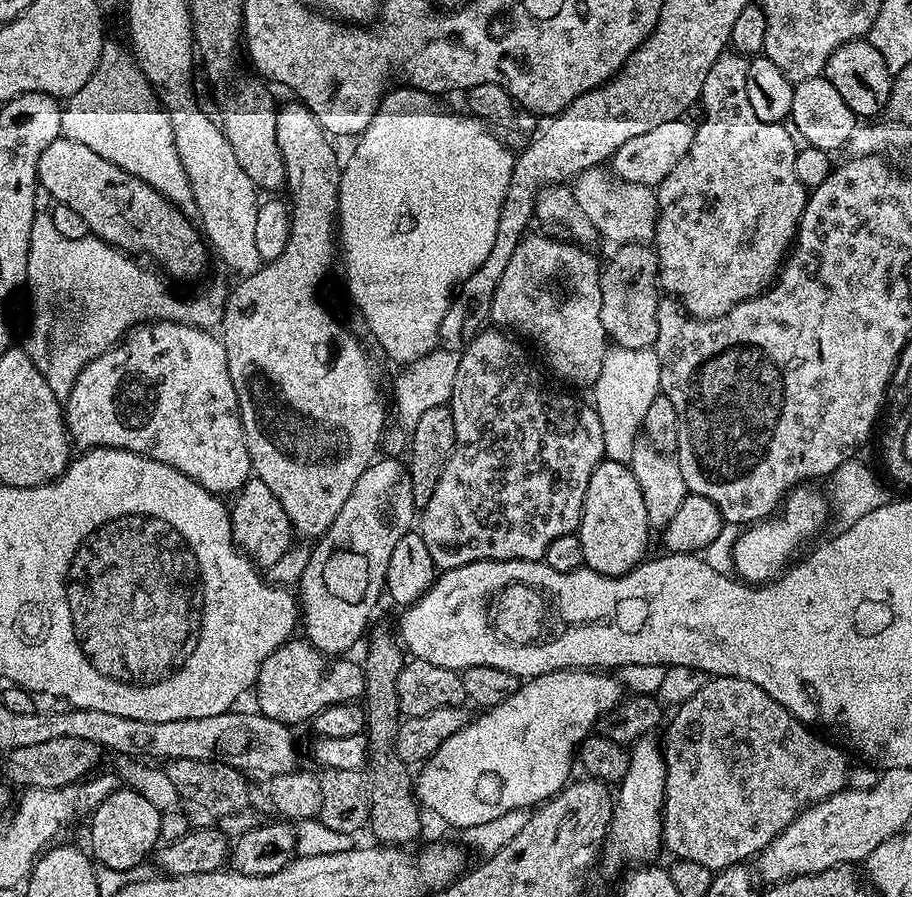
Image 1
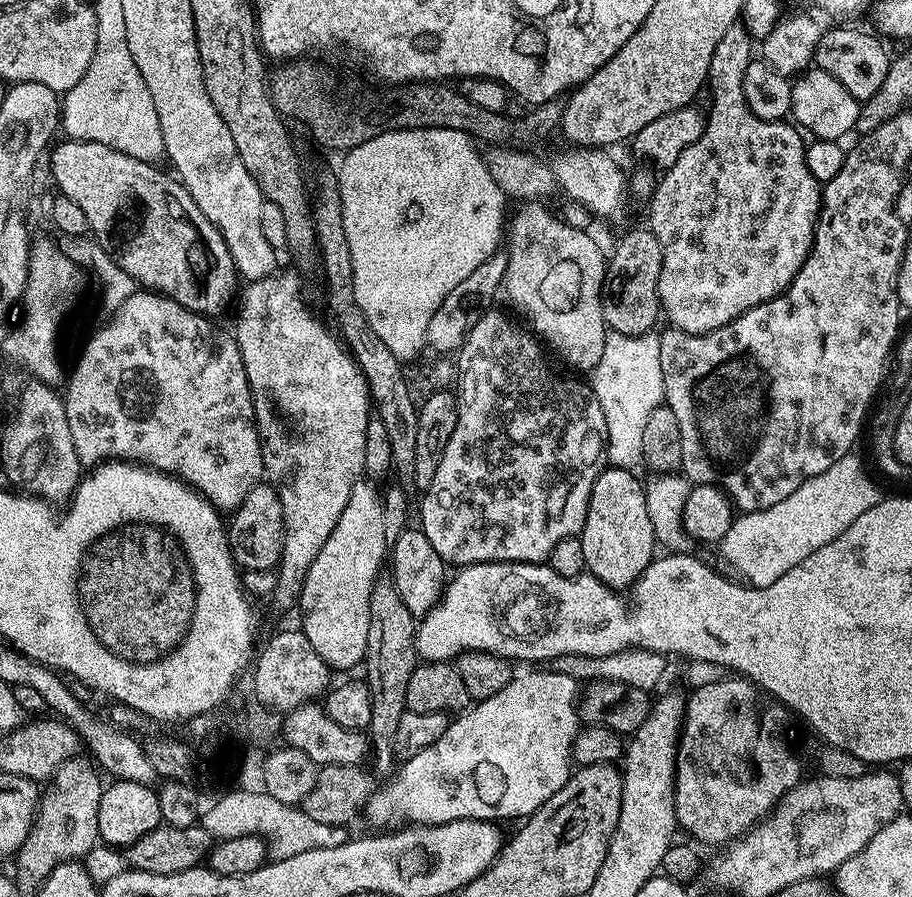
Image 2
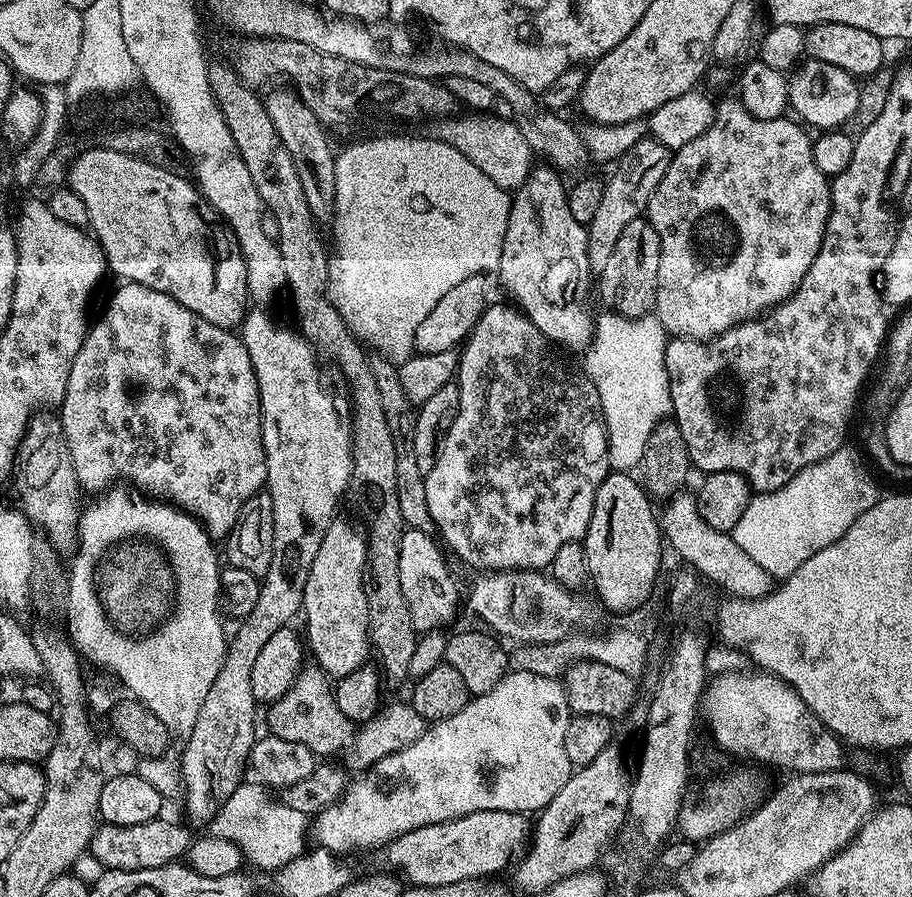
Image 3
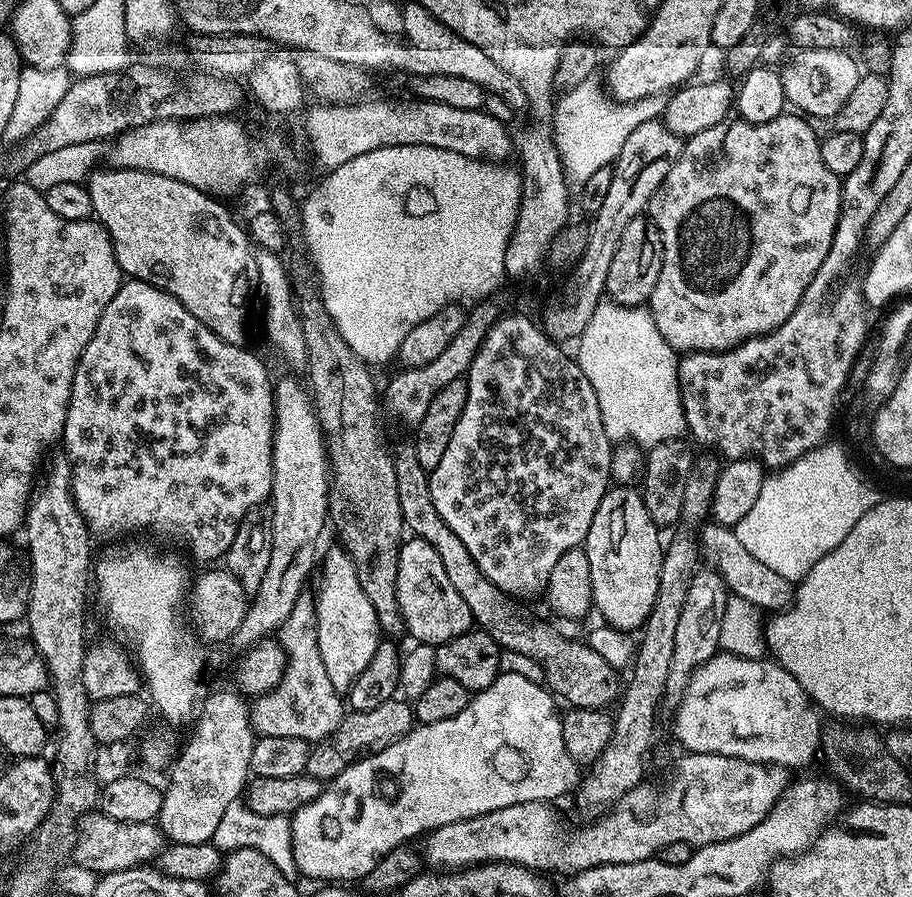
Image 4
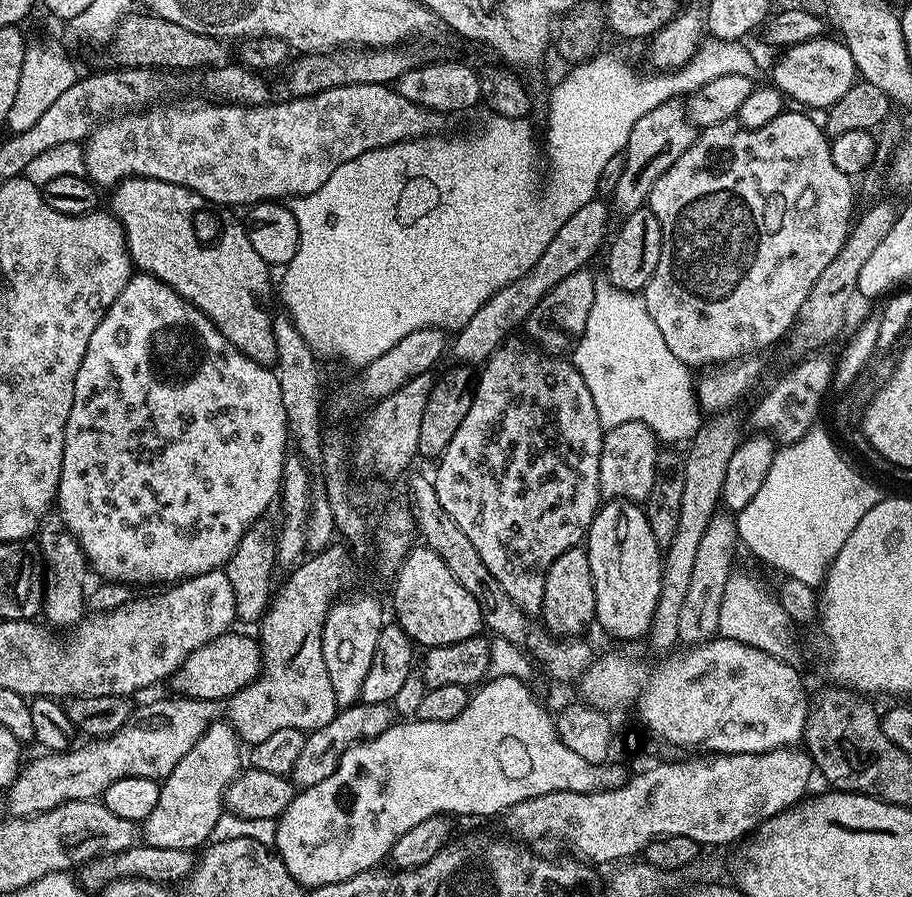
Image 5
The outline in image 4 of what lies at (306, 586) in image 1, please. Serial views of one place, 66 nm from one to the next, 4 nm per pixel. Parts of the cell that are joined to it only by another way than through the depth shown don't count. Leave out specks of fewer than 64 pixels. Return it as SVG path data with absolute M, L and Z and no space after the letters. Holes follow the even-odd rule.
M335 546L328 553L323 553L322 563L318 568L318 576L320 572L320 585L317 586L316 592L314 591L314 599L316 601L316 625L318 626L318 650L322 654L322 662L326 665L326 675L330 677L330 683L334 686L334 690L338 693L347 693L349 686L356 681L358 674L362 674L362 670L366 670L366 665L369 664L370 658L374 658L374 650L380 645L382 633L380 630L380 623L374 614L374 606L370 606L370 598L366 598L366 594L362 594L362 582L358 582L358 574L354 570L354 562L352 557L344 551L343 547Z

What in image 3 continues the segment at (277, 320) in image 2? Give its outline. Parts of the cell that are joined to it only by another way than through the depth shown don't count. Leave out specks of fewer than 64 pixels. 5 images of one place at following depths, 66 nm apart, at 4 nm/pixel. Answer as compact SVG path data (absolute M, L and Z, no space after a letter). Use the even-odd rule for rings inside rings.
M253 307L245 315L244 323L239 325L238 335L250 354L250 362L254 366L254 374L260 387L260 425L268 475L266 491L274 506L274 554L270 558L270 570L266 570L260 582L258 603L248 616L237 623L240 625L237 626L236 633L231 633L228 650L224 653L224 661L218 670L218 678L214 678L214 686L210 686L210 694L206 694L202 710L198 710L198 722L194 722L194 730L182 744L180 770L183 772L183 807L188 820L197 820L203 826L215 818L219 808L245 779L248 755L252 743L258 738L258 702L254 698L254 686L250 682L250 674L254 674L254 662L262 651L262 646L270 642L270 637L278 634L278 630L289 627L293 623L292 619L301 615L310 566L314 566L314 557L318 555L318 546L322 546L322 538L326 538L326 530L330 530L333 520L337 519L336 507L339 506L344 491L352 484L352 425L349 417L340 413L335 398L328 393L328 388L320 377L320 368L316 365L316 349L299 331L291 327L288 329L264 312L267 311L263 307Z

